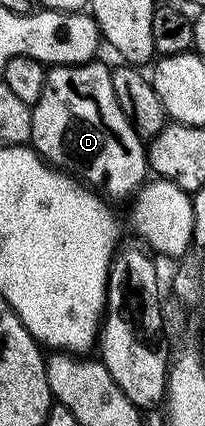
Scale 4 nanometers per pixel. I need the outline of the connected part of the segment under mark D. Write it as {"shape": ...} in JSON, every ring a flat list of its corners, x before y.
{"shape":[[95,58,86,64,56,64,46,68,40,98,30,109,29,143,47,164,67,174,86,172,85,183,100,190,103,197,111,201,129,201,148,180,146,144,138,137,136,130,132,130,128,118,124,118,124,110,120,110,120,102,116,102,116,90,112,90,110,77,111,65,101,64,100,61,101,59]]}

